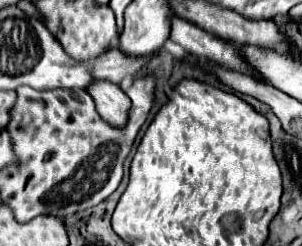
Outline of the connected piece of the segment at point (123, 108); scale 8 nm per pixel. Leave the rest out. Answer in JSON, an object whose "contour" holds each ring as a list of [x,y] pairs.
{"contour":[[[95,82],[87,88],[87,92],[93,96],[97,112],[105,122],[109,122],[115,128],[125,128],[129,118],[131,100],[129,96],[113,82]]]}

